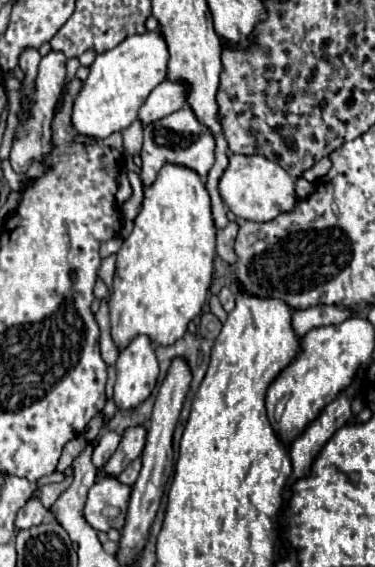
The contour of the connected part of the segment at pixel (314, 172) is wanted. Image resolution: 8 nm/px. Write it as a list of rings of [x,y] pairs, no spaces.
[[[321,158],[319,162],[315,162],[309,170],[305,170],[303,174],[301,174],[301,178],[305,178],[305,180],[309,180],[309,182],[315,182],[317,178],[321,178],[323,174],[327,174],[327,170],[331,168],[331,162],[329,162],[329,158]]]

